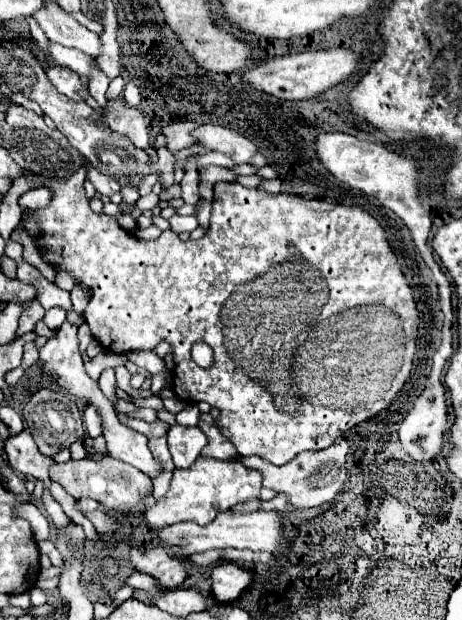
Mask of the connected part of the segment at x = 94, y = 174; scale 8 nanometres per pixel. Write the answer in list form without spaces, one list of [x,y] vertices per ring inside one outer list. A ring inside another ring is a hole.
[[[89,167],[89,171],[87,171],[87,179],[91,181],[91,185],[93,185],[101,195],[111,197],[111,195],[115,195],[115,193],[121,191],[121,185],[119,185],[117,179],[111,179],[109,175],[103,175],[103,173],[99,173],[99,171],[93,169],[93,167]]]

